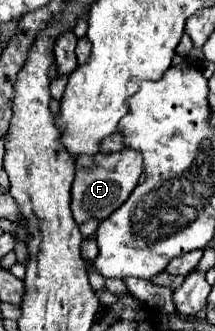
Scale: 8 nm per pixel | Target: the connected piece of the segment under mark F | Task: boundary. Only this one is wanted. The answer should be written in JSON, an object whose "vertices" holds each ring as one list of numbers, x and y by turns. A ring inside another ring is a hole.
{"vertices":[[122,150,114,154,96,154,96,158,76,158,76,176,72,184,72,214,76,224,90,218,106,220,136,188,142,174,142,156,136,150]]}

